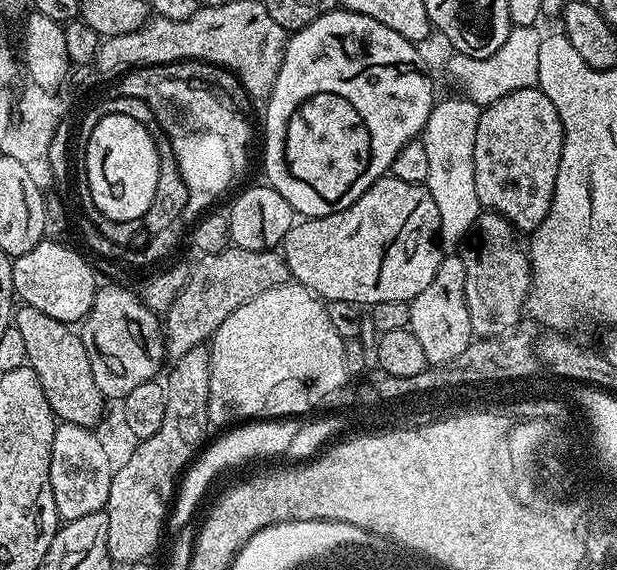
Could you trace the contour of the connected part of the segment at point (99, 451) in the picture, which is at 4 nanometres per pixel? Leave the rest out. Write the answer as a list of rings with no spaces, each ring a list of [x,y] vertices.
[[[60,423],[54,433],[54,445],[50,453],[50,485],[54,489],[54,505],[61,520],[84,517],[105,510],[108,506],[114,462],[96,434],[95,430],[69,423]]]

